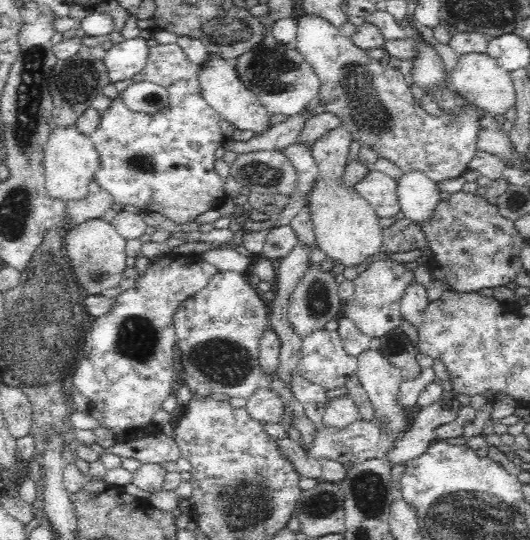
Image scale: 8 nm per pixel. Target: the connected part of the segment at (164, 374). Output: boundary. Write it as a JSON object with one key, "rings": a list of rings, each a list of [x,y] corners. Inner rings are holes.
{"rings":[[[169,254],[149,262],[147,271],[131,280],[131,289],[114,299],[114,305],[106,315],[85,317],[89,319],[89,323],[85,323],[85,345],[71,376],[70,386],[78,389],[90,401],[90,415],[105,429],[111,429],[117,441],[148,435],[144,429],[153,425],[155,413],[162,409],[163,402],[176,389],[173,356],[177,343],[174,327],[177,309],[185,299],[206,287],[213,275],[221,273],[217,265],[203,260],[199,255]]]}

